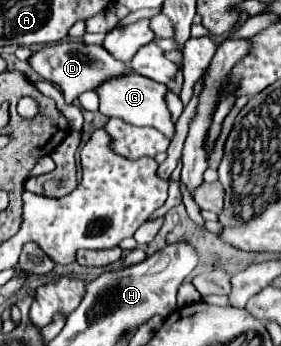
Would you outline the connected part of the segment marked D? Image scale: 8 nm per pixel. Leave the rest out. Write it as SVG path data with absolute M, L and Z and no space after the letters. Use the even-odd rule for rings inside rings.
M61 41L57 45L43 45L29 57L27 63L43 79L59 85L67 101L75 101L81 93L95 89L103 81L131 71L129 65L113 59L101 45L83 45L81 41Z

